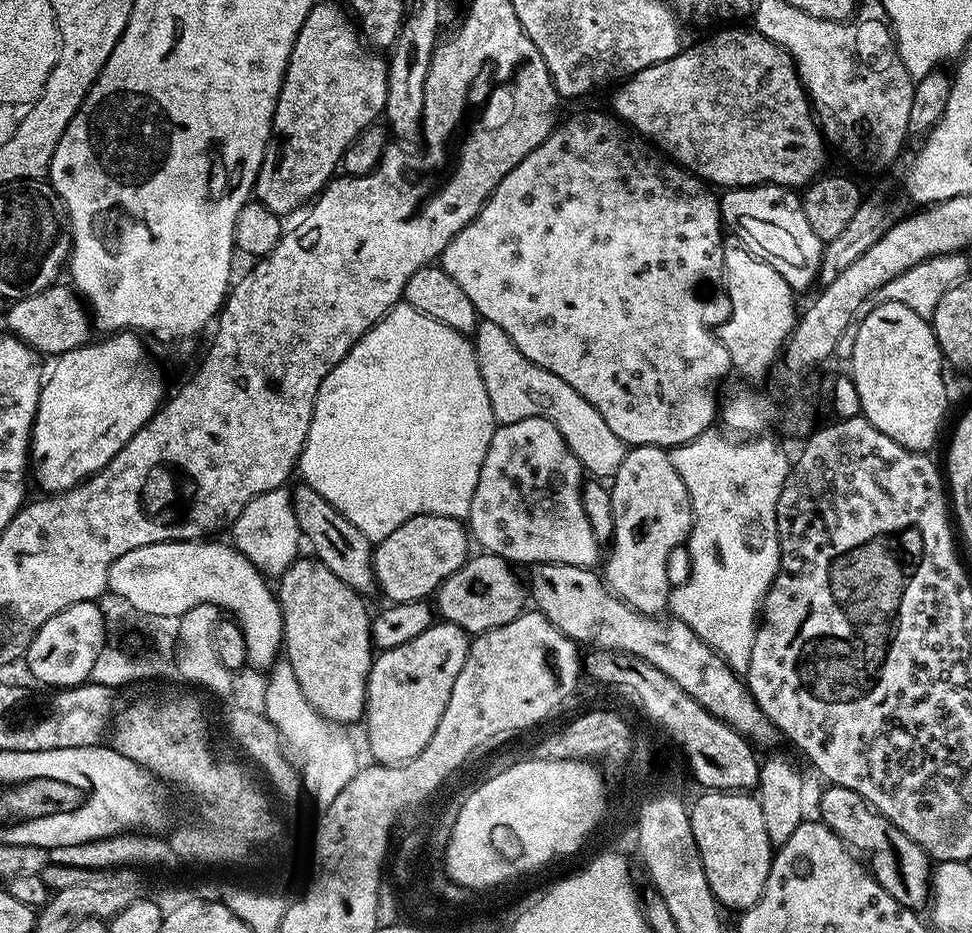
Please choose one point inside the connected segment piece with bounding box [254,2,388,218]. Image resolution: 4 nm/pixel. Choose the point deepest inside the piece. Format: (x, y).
(333, 88)

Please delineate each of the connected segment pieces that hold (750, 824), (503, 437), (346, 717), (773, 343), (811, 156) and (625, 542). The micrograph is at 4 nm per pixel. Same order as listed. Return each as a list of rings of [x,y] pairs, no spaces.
[[[704,790],[699,794],[701,796],[690,804],[692,833],[706,870],[706,878],[710,882],[710,890],[725,909],[743,910],[754,906],[766,886],[774,855],[774,846],[762,822],[760,801],[744,790]]]
[[[522,418],[522,422],[510,422],[509,424],[499,425],[494,434],[494,438],[490,438],[490,450],[486,450],[486,462],[482,462],[482,474],[478,474],[478,486],[474,490],[474,498],[470,502],[470,510],[466,517],[466,527],[470,533],[471,539],[476,540],[481,544],[483,551],[490,556],[501,556],[502,559],[507,560],[509,564],[513,566],[531,566],[533,564],[565,564],[566,566],[582,566],[583,568],[595,569],[602,560],[602,546],[594,538],[594,530],[590,530],[590,518],[586,518],[586,510],[582,510],[582,494],[580,489],[584,487],[584,481],[586,479],[586,473],[582,465],[578,462],[578,458],[574,458],[572,451],[566,446],[566,442],[562,438],[562,434],[558,434],[558,426],[554,426],[554,422],[550,422],[546,418]]]
[[[297,558],[278,580],[278,599],[284,623],[282,652],[294,670],[294,678],[298,678],[298,686],[302,686],[302,694],[306,694],[306,702],[310,702],[316,713],[332,723],[349,726],[364,718],[368,675],[374,659],[372,616],[364,605],[363,595],[332,574],[320,560],[304,559]]]
[[[734,234],[724,237],[724,289],[730,298],[730,315],[726,322],[715,329],[716,338],[726,346],[730,354],[730,362],[735,371],[745,376],[745,381],[760,382],[772,368],[772,363],[779,361],[782,349],[788,343],[788,337],[796,328],[798,307],[796,308],[797,293],[766,262],[762,262]]]
[[[744,26],[721,27],[724,28],[721,32],[706,37],[701,44],[696,44],[693,48],[685,47],[674,58],[658,62],[654,66],[636,73],[635,76],[628,77],[615,89],[617,92],[612,96],[613,109],[611,108],[611,111],[623,120],[633,132],[640,133],[645,140],[659,148],[669,160],[687,168],[692,175],[699,176],[709,185],[721,184],[721,189],[724,190],[749,188],[752,184],[781,184],[783,188],[803,189],[825,171],[824,148],[826,149],[826,141],[824,134],[820,130],[808,95],[804,93],[804,88],[800,85],[800,76],[796,72],[796,63],[793,62],[791,54],[782,50],[774,42],[767,40],[765,36],[751,27],[748,27],[749,29],[740,27]]]
[[[638,444],[629,447],[626,458],[622,458],[622,466],[618,466],[616,475],[611,477],[610,491],[614,530],[602,564],[604,583],[619,600],[634,610],[646,616],[659,617],[668,607],[670,591],[666,578],[666,558],[674,547],[687,545],[692,535],[692,499],[686,490],[686,482],[682,482],[678,470],[674,470],[674,462],[670,462],[665,449],[655,448],[652,444]]]

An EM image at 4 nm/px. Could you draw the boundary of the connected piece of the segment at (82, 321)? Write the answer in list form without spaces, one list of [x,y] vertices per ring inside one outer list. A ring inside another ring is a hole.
[[[67,283],[51,284],[38,294],[30,294],[21,300],[11,301],[7,307],[7,331],[45,357],[61,356],[70,350],[81,348],[93,339],[94,325],[90,319],[89,309]]]

